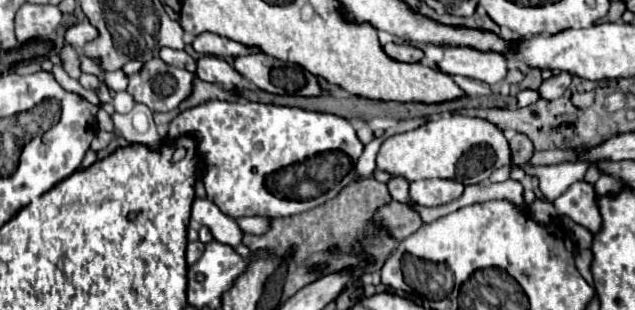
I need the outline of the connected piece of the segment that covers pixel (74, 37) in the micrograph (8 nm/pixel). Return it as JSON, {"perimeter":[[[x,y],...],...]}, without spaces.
{"perimeter":[[[81,22],[81,24],[75,24],[75,26],[71,26],[71,28],[67,30],[65,40],[67,40],[73,48],[83,48],[87,42],[95,40],[97,36],[99,36],[99,32],[97,32],[95,26],[91,26],[89,22]]]}

